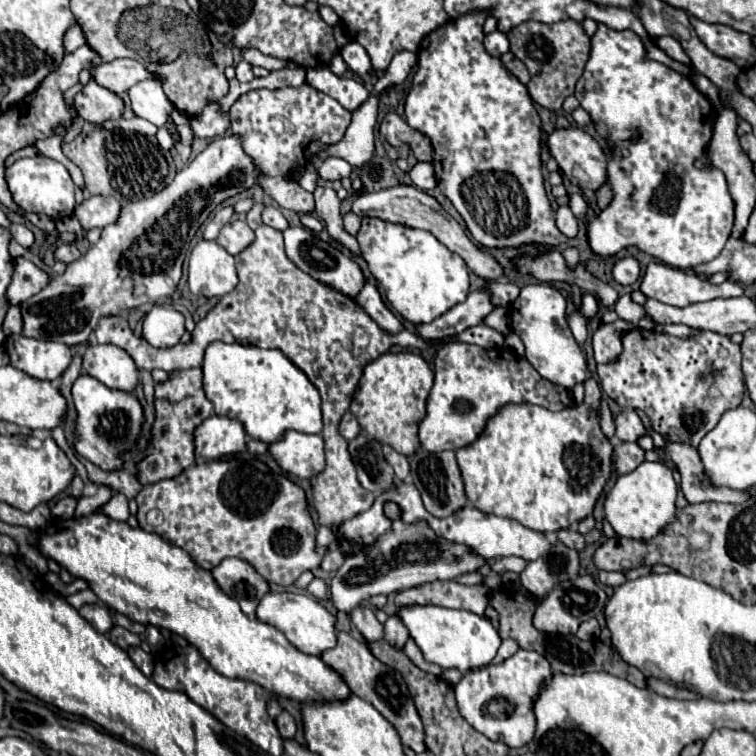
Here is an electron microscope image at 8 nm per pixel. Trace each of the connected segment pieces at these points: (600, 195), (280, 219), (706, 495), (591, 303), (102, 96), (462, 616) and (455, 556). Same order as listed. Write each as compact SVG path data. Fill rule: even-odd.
M608 183L603 184L596 191L596 201L600 209L605 209L613 199L613 192Z
M267 207L263 211L263 223L269 225L269 227L275 227L277 231L285 231L289 227L287 219L281 215L281 211L277 211L275 207Z
M667 441L667 451L669 459L673 459L673 463L681 473L681 491L687 503L703 503L703 501L745 503L747 499L751 499L749 491L731 491L729 487L715 487L707 479L695 447Z
M591 293L583 295L583 307L581 307L581 311L583 311L583 315L587 319L591 319L597 313L597 299Z
M91 77L81 93L75 95L75 109L89 123L103 123L107 119L119 119L123 101L115 93L99 86Z
M413 605L407 609L399 609L397 615L407 625L409 635L415 639L425 659L441 665L443 669L455 667L459 671L469 671L473 667L489 665L497 655L497 649L501 647L501 637L493 623L487 617L475 615L471 611L457 611L433 605Z
M387 503L385 513L393 519L393 531L377 539L377 547L369 553L371 555L369 559L361 553L347 557L329 585L331 601L339 611L349 613L353 607L361 605L369 597L375 597L381 593L389 595L389 593L403 591L403 589L423 585L423 583L431 583L437 579L451 579L463 573L471 573L483 565L483 559L469 555L469 551L463 545L453 545L445 539L439 539L427 525L401 523L399 507L395 503Z

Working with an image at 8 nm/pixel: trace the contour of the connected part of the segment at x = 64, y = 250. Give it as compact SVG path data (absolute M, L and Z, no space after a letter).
M67 243L67 245L59 245L55 249L55 259L63 261L63 263L73 263L75 259L81 257L81 251L77 249L75 243Z

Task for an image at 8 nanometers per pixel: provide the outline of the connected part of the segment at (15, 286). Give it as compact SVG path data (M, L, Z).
M19 257L15 259L15 273L13 281L7 289L7 301L9 305L19 305L21 301L27 301L31 295L39 293L49 281L49 275L41 271L37 265L33 265L29 259Z

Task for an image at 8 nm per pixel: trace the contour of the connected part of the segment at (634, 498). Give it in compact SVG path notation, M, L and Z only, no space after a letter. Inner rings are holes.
M641 463L635 471L621 475L615 487L605 497L605 519L611 523L619 537L627 539L653 539L671 525L677 515L677 483L673 473L663 463Z

